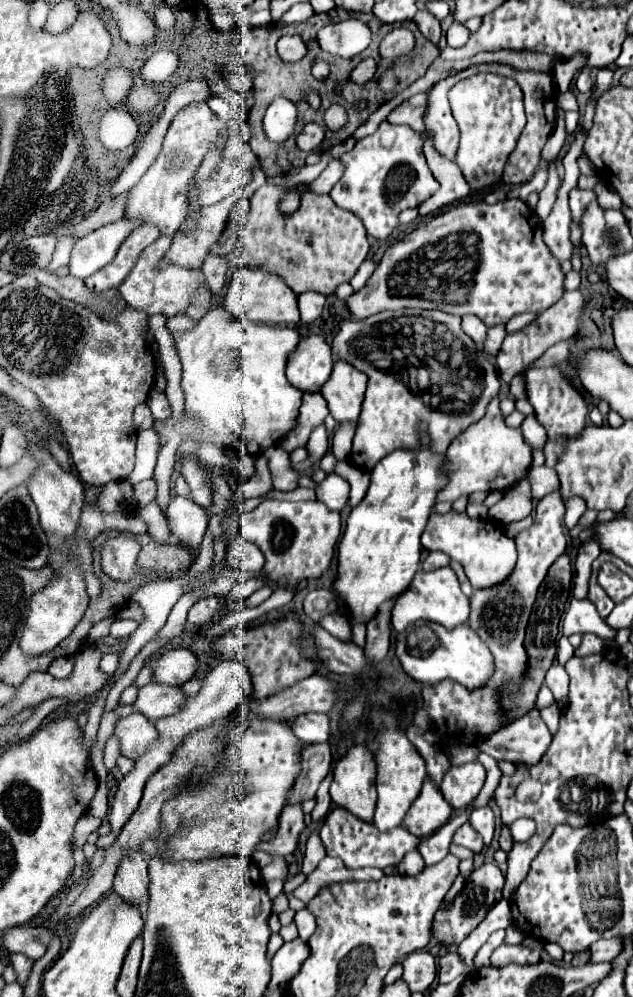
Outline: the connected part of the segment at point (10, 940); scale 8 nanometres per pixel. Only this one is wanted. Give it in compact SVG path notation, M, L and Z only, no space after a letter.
M20 925L20 927L6 929L6 933L2 935L2 943L4 943L6 951L24 953L26 957L36 961L46 953L50 937L52 935L46 929L46 925L38 925L38 927Z

